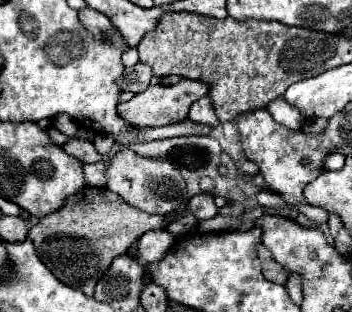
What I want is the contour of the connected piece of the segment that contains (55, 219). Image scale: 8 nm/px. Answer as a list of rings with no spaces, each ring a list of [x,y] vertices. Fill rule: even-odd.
[[[85,186],[81,192],[69,196],[65,206],[39,220],[29,230],[29,238],[37,248],[41,262],[63,282],[79,288],[87,296],[93,294],[97,280],[111,266],[113,258],[125,254],[127,248],[147,230],[165,228],[163,216],[145,214],[121,200],[121,196],[107,188]]]

